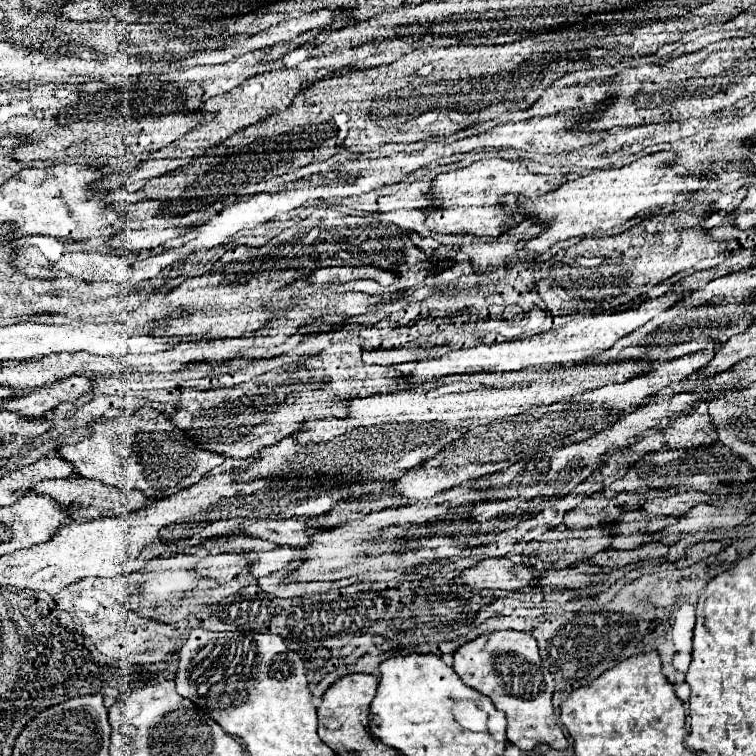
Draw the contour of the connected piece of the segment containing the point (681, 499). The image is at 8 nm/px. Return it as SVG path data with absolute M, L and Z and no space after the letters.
M689 491L689 493L669 495L667 499L649 499L641 507L641 511L651 513L651 515L663 515L663 517L669 517L669 515L679 517L679 515L687 513L687 509L697 507L697 503L709 503L705 495L709 495L709 493L693 493L693 491Z

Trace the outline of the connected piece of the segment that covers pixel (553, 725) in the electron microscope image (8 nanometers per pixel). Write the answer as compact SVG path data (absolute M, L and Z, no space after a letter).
M495 631L465 643L459 651L455 651L453 659L453 669L459 679L475 691L487 695L493 705L505 713L507 739L513 745L521 751L531 751L541 743L557 751L569 747L551 705L551 691L555 693L553 677L545 669L539 657L537 641L531 635L519 631Z

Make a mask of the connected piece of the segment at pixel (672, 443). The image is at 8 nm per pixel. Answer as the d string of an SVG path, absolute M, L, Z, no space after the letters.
M697 411L679 419L671 419L669 427L663 429L661 433L665 435L667 447L671 449L699 447L699 445L711 445L719 441L711 417L699 415Z

